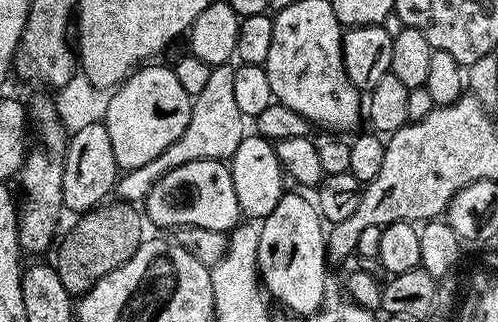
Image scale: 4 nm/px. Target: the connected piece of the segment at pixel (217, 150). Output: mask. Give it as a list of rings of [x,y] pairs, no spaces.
[[[214,64],[211,67],[211,74],[207,78],[205,89],[197,96],[193,97],[191,106],[191,118],[187,121],[187,130],[159,154],[159,158],[154,158],[152,162],[147,162],[147,166],[128,169],[118,179],[115,189],[116,195],[125,202],[143,202],[147,194],[151,194],[151,186],[167,170],[175,170],[175,166],[183,166],[183,162],[199,162],[200,160],[220,160],[228,161],[239,150],[239,142],[247,135],[247,117],[240,112],[238,100],[234,95],[235,72],[234,65]]]

